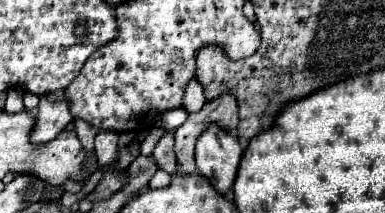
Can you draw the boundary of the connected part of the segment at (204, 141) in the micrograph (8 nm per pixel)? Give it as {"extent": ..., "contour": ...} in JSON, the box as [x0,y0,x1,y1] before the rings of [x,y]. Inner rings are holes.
{"extent":[196,124,242,194],"contour":[[[210,124],[196,140],[196,164],[214,188],[224,194],[236,178],[242,146],[234,134],[218,124]]]}

